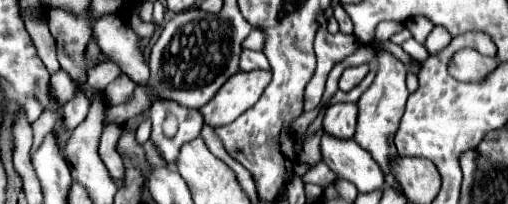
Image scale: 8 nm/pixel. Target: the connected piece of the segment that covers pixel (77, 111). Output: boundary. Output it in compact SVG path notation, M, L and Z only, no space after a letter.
M79 83L79 91L75 93L75 97L63 107L63 119L67 123L67 129L73 131L73 127L77 127L89 111L89 97L85 95L85 87L83 83Z

